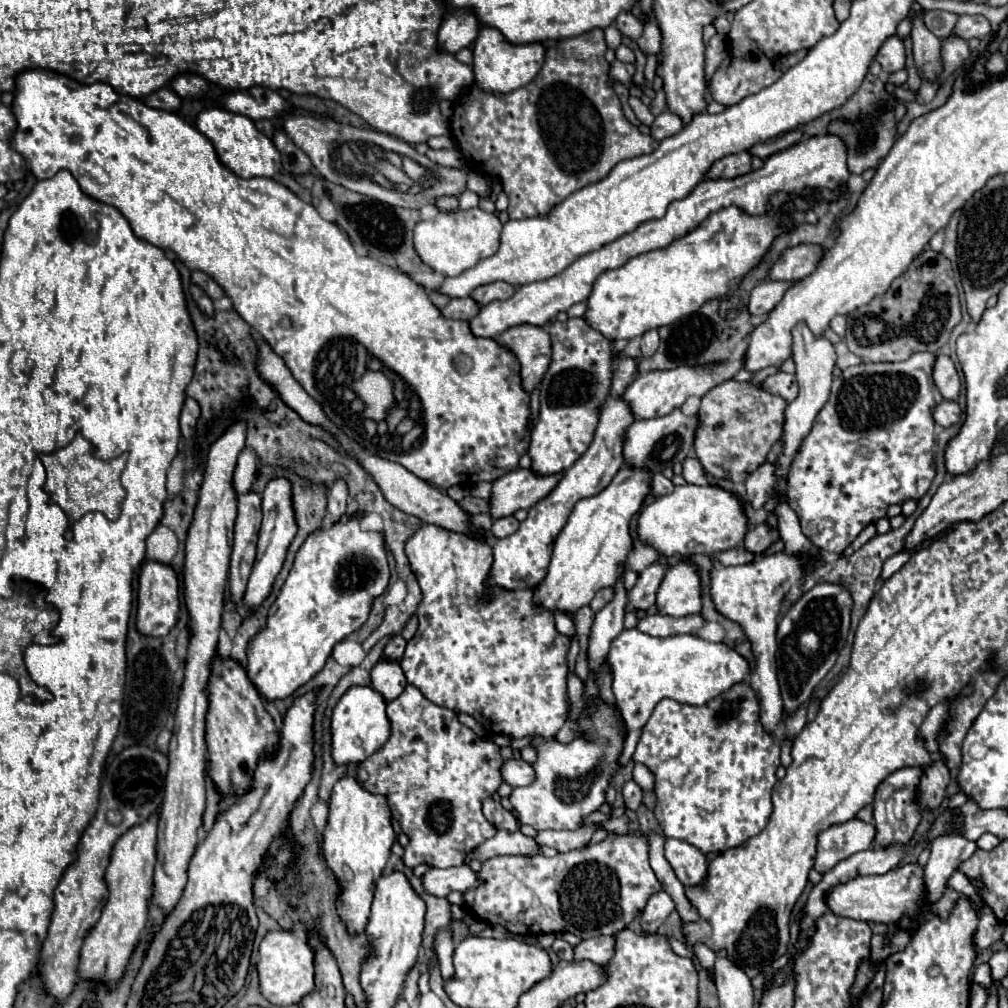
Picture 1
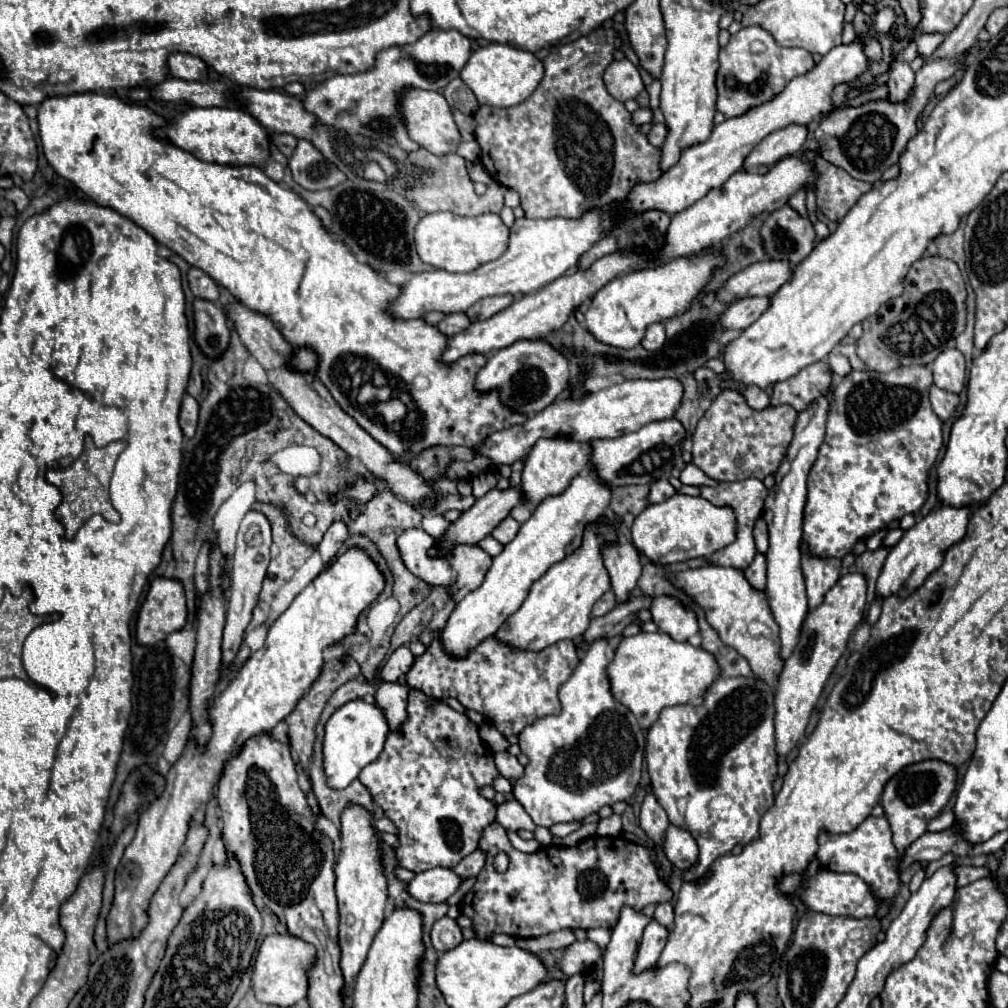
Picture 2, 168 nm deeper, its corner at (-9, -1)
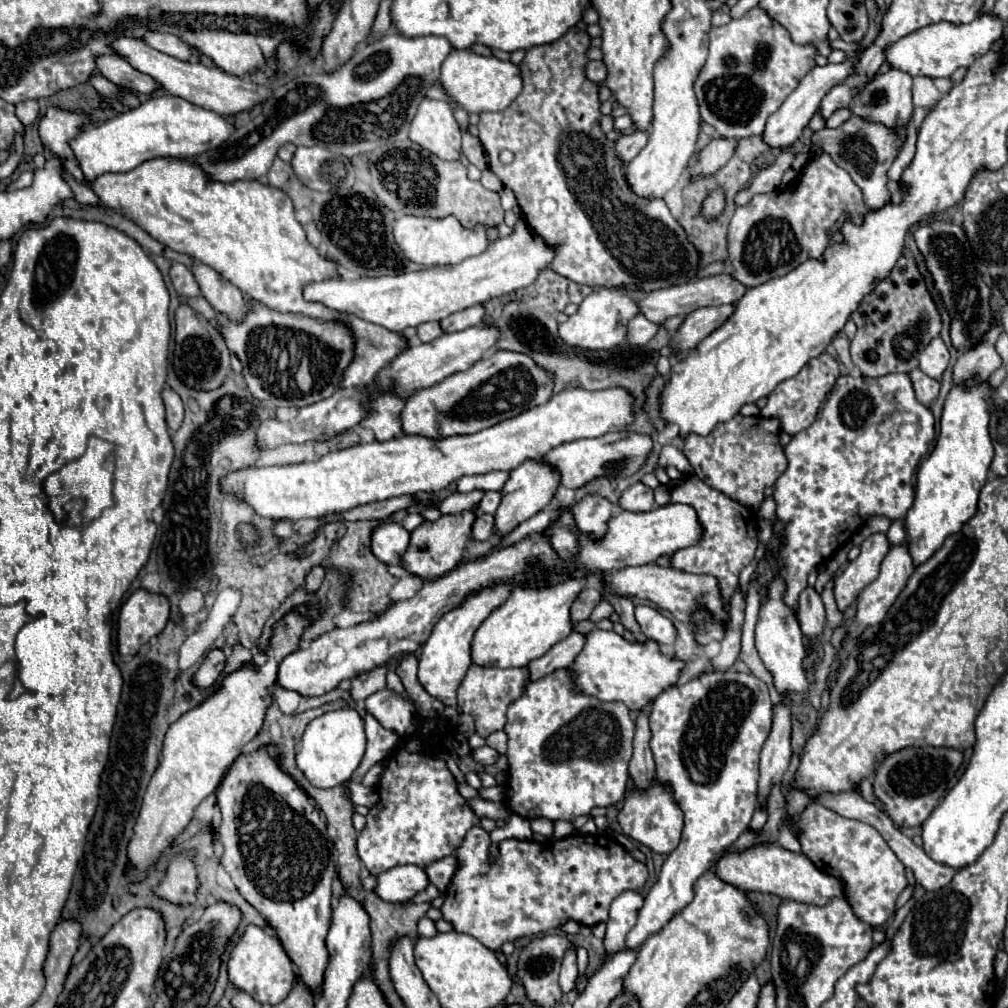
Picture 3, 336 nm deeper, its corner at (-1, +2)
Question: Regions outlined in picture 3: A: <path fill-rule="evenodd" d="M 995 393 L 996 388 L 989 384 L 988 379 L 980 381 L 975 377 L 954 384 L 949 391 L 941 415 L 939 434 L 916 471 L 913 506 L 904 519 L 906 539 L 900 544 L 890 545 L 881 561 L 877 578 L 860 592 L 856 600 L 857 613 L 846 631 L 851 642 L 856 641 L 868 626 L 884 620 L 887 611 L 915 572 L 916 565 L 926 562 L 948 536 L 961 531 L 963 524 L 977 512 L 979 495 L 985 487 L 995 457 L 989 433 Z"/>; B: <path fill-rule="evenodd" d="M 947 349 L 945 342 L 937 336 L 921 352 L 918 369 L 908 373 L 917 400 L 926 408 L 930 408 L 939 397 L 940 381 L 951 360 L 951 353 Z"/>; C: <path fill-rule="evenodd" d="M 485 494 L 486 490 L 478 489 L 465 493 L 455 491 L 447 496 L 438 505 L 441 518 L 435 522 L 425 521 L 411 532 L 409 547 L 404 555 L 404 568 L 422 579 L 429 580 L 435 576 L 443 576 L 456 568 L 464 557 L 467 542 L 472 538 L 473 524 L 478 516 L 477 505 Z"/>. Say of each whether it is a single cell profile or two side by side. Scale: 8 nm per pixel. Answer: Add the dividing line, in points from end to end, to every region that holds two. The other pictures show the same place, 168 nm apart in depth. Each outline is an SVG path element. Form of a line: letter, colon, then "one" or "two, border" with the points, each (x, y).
A: two, border (906, 539), (908, 540), (908, 550), (915, 565)
B: two, border (917, 369), (928, 375), (939, 381)
C: two, border (476, 505), (471, 505), (461, 511), (444, 513), (442, 515)

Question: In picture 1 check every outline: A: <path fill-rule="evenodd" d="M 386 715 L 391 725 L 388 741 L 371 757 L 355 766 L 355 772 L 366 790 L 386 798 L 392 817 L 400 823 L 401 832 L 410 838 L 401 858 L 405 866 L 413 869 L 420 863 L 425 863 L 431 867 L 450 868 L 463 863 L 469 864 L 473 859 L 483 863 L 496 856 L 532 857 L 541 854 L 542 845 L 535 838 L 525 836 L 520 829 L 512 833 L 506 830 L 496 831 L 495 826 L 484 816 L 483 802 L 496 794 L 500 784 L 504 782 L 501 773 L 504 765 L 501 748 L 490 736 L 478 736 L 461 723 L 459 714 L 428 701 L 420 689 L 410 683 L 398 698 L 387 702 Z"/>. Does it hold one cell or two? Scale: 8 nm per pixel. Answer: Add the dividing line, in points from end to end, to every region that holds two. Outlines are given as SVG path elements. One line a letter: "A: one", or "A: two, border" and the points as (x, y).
A: two, border (496, 831), (477, 845), (465, 857), (465, 862)

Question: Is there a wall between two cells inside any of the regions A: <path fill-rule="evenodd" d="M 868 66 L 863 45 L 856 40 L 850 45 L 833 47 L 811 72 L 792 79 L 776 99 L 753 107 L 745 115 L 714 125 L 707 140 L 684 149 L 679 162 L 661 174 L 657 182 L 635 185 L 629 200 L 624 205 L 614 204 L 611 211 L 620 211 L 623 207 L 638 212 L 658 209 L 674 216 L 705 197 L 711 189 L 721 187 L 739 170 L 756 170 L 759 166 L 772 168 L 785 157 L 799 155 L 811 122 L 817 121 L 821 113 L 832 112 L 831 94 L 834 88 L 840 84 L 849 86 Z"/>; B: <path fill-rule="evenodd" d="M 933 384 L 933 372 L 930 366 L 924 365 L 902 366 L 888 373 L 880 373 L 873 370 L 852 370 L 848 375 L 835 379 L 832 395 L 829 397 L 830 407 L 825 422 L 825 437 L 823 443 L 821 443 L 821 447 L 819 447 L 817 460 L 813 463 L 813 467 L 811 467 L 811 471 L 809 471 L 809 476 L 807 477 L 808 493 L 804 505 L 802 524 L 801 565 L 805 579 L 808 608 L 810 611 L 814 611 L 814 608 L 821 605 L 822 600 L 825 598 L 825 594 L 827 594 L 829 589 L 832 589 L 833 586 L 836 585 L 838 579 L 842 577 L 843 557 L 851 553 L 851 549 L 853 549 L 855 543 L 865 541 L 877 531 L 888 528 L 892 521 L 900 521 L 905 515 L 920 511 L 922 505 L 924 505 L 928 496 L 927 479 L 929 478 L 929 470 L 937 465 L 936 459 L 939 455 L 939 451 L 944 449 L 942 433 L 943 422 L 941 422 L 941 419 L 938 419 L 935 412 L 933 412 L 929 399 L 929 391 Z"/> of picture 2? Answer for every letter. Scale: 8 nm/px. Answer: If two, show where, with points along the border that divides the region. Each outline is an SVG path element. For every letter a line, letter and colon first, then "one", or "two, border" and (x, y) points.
A: two, border (808, 125), (791, 122), (786, 126), (769, 132), (748, 153), (743, 160), (743, 168)
B: two, border (802, 542), (812, 556), (832, 556), (841, 560)

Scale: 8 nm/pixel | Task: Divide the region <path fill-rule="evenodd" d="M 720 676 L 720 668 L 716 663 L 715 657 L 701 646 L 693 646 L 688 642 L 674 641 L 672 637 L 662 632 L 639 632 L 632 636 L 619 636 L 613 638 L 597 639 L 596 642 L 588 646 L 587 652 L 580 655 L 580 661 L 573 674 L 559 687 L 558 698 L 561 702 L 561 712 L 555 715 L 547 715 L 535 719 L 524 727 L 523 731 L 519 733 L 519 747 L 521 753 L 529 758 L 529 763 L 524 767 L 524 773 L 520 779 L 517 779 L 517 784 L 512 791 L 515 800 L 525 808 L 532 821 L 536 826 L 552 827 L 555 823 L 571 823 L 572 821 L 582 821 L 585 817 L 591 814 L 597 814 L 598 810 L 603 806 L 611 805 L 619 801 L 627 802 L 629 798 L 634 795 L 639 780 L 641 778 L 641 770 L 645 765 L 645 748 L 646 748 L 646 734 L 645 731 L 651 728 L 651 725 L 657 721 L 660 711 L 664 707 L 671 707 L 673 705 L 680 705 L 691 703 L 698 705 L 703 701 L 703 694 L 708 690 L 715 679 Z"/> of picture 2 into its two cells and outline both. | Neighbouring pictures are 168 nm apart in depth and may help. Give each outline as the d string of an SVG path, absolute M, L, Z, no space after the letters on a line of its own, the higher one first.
M662 632L622 636L606 672L613 699L633 712L644 731L657 721L664 707L702 703L703 694L720 676L719 665L711 653L701 646L674 641Z
M622 636L597 639L580 655L580 661L573 674L559 687L558 698L561 712L535 719L519 733L521 753L529 758L524 773L512 791L515 800L525 808L536 826L552 827L555 823L582 821L591 814L597 814L603 806L619 801L627 802L634 795L641 770L645 765L646 734L631 710L617 703L611 695L606 667Z

